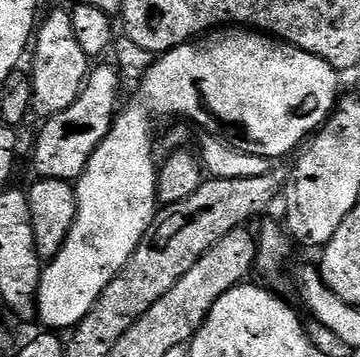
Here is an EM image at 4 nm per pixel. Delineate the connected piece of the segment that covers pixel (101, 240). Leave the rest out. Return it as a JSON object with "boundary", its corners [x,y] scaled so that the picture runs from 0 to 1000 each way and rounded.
{"boundary":[[[628,73],[531,120],[489,129],[472,146],[447,148],[392,216],[394,238],[386,241],[372,283],[319,322],[300,387],[278,398],[233,487],[211,507],[211,622],[200,622],[200,644],[172,697],[117,754],[106,874],[111,896],[117,885],[128,905],[119,910],[139,924],[214,919],[244,868],[267,857],[267,835],[289,824],[300,790],[311,790],[311,779],[322,779],[322,768],[344,756],[356,723],[367,723],[400,655],[417,641],[439,557],[442,462],[433,448],[428,459],[428,345],[436,336],[508,325],[517,336],[572,347],[583,325],[597,325],[617,347],[664,347],[694,401],[686,403],[692,423],[708,426],[714,437],[794,437],[817,412],[825,417],[853,384],[881,370],[917,328],[928,294],[944,277],[939,213],[942,204],[911,174],[844,140],[814,134],[808,123],[747,95],[681,73]]]}

